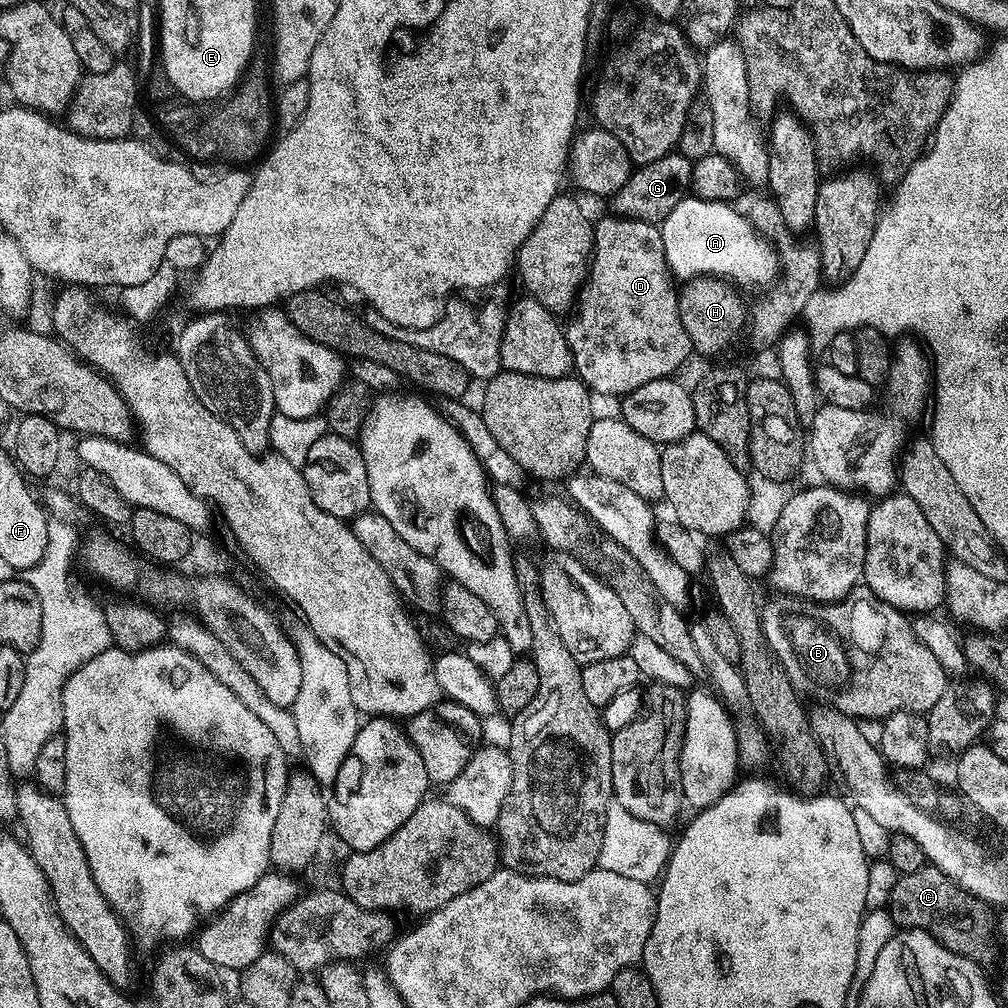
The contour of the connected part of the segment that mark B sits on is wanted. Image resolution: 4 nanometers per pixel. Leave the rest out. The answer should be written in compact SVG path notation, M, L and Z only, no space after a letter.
M857 586L852 589L849 596L842 600L837 600L835 604L814 604L811 600L802 600L799 596L786 596L783 594L775 597L768 605L763 605L760 625L764 628L764 638L771 655L780 659L783 675L787 676L792 687L801 693L809 692L812 696L817 696L817 701L823 702L827 707L836 708L839 712L844 712L847 716L859 718L861 721L883 718L892 712L919 712L923 713L928 710L933 701L940 698L942 692L950 683L949 673L945 672L944 667L934 658L934 654L926 645L921 644L920 639L916 636L916 631L912 628L912 620L905 613L899 612L894 606L882 602L866 586Z

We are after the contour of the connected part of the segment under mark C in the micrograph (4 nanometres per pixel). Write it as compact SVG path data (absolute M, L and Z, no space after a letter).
M925 866L903 873L890 891L886 907L897 929L920 928L952 952L962 954L985 970L991 969L992 959L996 956L992 934L994 938L998 928L997 913L993 905L967 892L958 882L942 874L942 870Z

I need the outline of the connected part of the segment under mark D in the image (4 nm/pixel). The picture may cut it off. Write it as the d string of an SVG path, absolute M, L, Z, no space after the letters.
M607 214L594 224L594 251L590 257L590 267L588 269L588 279L584 281L584 287L580 289L578 303L575 305L574 313L576 317L572 320L572 325L567 325L566 335L568 337L568 345L572 351L572 366L575 375L581 382L588 387L589 392L600 396L617 396L623 398L628 393L638 390L638 386L646 386L646 382L654 382L655 380L669 379L676 371L687 362L688 356L693 355L692 343L690 342L690 334L686 334L685 328L682 326L682 318L678 310L677 285L674 283L674 277L671 268L666 262L666 250L662 246L662 234L659 227L646 222L638 222L637 220L626 220L615 214Z

